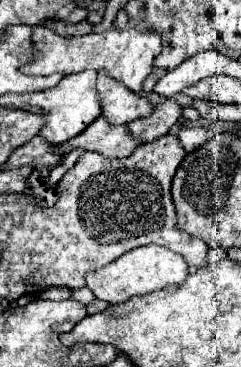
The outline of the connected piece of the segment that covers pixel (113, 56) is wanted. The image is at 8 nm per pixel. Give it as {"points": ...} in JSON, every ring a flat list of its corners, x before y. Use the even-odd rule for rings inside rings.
{"points":[[45,25,33,29,33,43,37,49,35,61,21,67,27,75,49,75,49,73,79,73,85,69,101,71,105,69,113,79,123,81,135,93,141,91,143,81,153,69,155,55,161,53,161,35,159,31,141,31,141,29,111,29,101,33,87,33,81,37,61,37]]}

